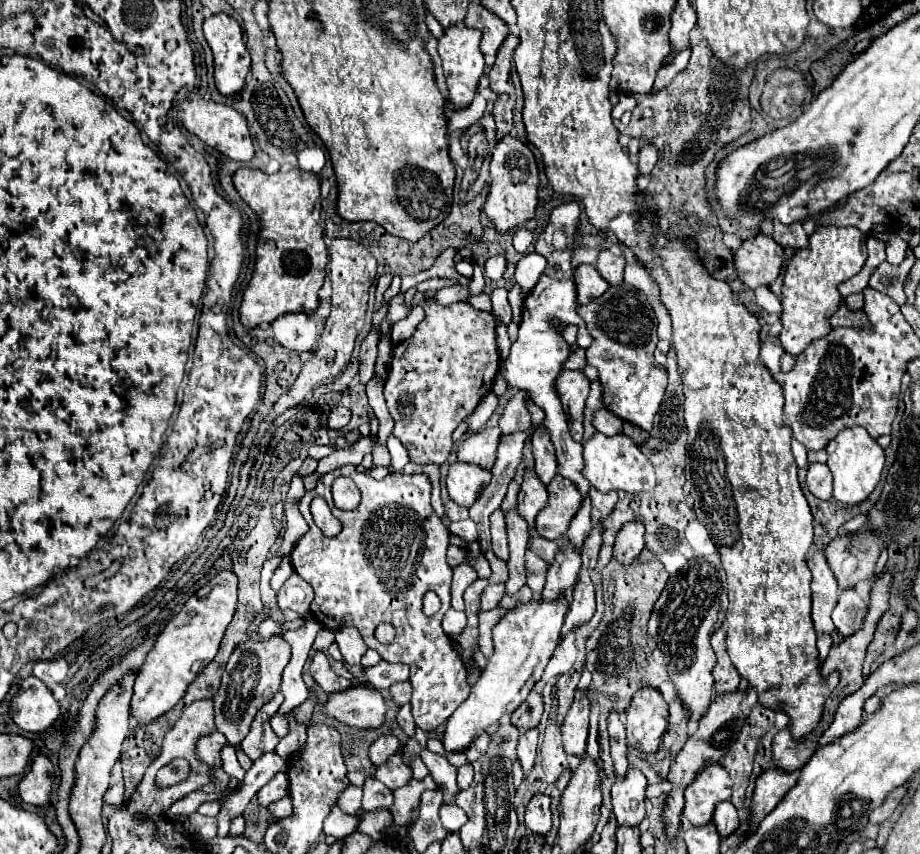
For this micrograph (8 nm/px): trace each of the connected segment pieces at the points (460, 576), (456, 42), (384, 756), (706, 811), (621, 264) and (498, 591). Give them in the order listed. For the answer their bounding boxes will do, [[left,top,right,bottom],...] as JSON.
[[451,563,477,611],[439,23,485,109],[369,735,401,765],[683,763,731,827],[597,249,625,285],[481,583,505,611]]

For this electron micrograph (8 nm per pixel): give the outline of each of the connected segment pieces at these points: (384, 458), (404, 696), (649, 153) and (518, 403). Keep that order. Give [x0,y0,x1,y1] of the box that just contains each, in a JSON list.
[[373,445,391,467],[389,681,413,705],[637,145,657,175],[499,389,531,435]]

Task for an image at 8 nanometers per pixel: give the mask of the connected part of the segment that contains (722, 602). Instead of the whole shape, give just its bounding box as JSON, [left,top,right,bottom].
[649,557,727,723]

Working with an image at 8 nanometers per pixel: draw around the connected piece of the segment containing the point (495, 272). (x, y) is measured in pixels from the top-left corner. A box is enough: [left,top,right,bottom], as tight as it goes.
[484,256,507,281]

